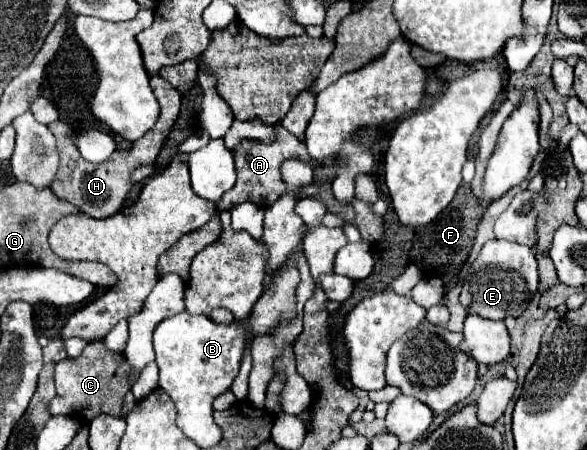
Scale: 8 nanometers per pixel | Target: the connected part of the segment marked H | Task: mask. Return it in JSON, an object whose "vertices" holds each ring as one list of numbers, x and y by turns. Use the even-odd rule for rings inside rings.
{"vertices":[[151,75,151,89,153,89,153,93,155,93,155,97,157,97,157,101,161,105,159,121,155,123,155,127,151,131,147,131,139,141,135,141,129,151,115,151,109,157,109,161,105,161,105,163,99,163,99,165,87,163,79,155,77,147,71,141,71,133,73,133,71,125,67,125,63,121,53,121,49,125,51,133,57,139,57,149,59,149,59,159,61,159,59,173,55,175,55,181,49,185,49,189,57,197,61,197,65,201,71,201,83,213,87,213,87,215,91,215,95,219,107,219,107,217,115,215,123,207,123,203,125,203,125,199,127,199,127,195,129,195,129,191,133,187,133,179,131,179,133,171,137,167,141,167,141,165,153,165,155,163,155,159,157,159,157,155,161,151,161,145,163,145,165,137,169,135,169,131,171,131,171,127,173,127,173,123,175,123,175,119,179,115,179,107,181,107,181,93,171,83,163,81,163,77]]}

